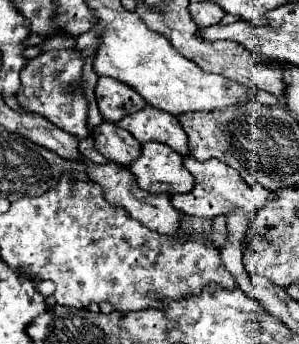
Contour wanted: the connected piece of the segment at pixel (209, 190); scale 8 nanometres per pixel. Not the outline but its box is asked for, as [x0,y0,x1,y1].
[170,154,268,218]

